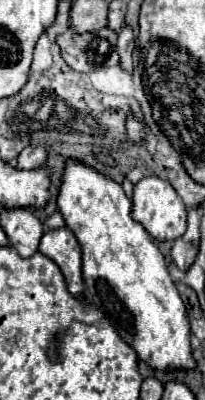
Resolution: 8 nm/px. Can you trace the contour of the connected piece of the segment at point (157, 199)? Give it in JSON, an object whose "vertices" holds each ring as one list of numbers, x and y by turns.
{"vertices":[[144,177,134,187,132,197,132,217,144,225,144,229,158,241,174,241,186,233,186,205,182,203,182,197,174,187,170,187,168,181,160,177]]}

